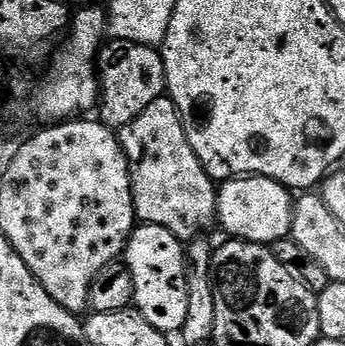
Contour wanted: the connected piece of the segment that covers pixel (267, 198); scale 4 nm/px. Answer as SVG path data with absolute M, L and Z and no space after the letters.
M228 178L218 186L217 225L227 230L231 239L240 242L255 242L261 246L273 247L281 238L290 237L292 220L294 219L295 195L284 184L267 178Z

